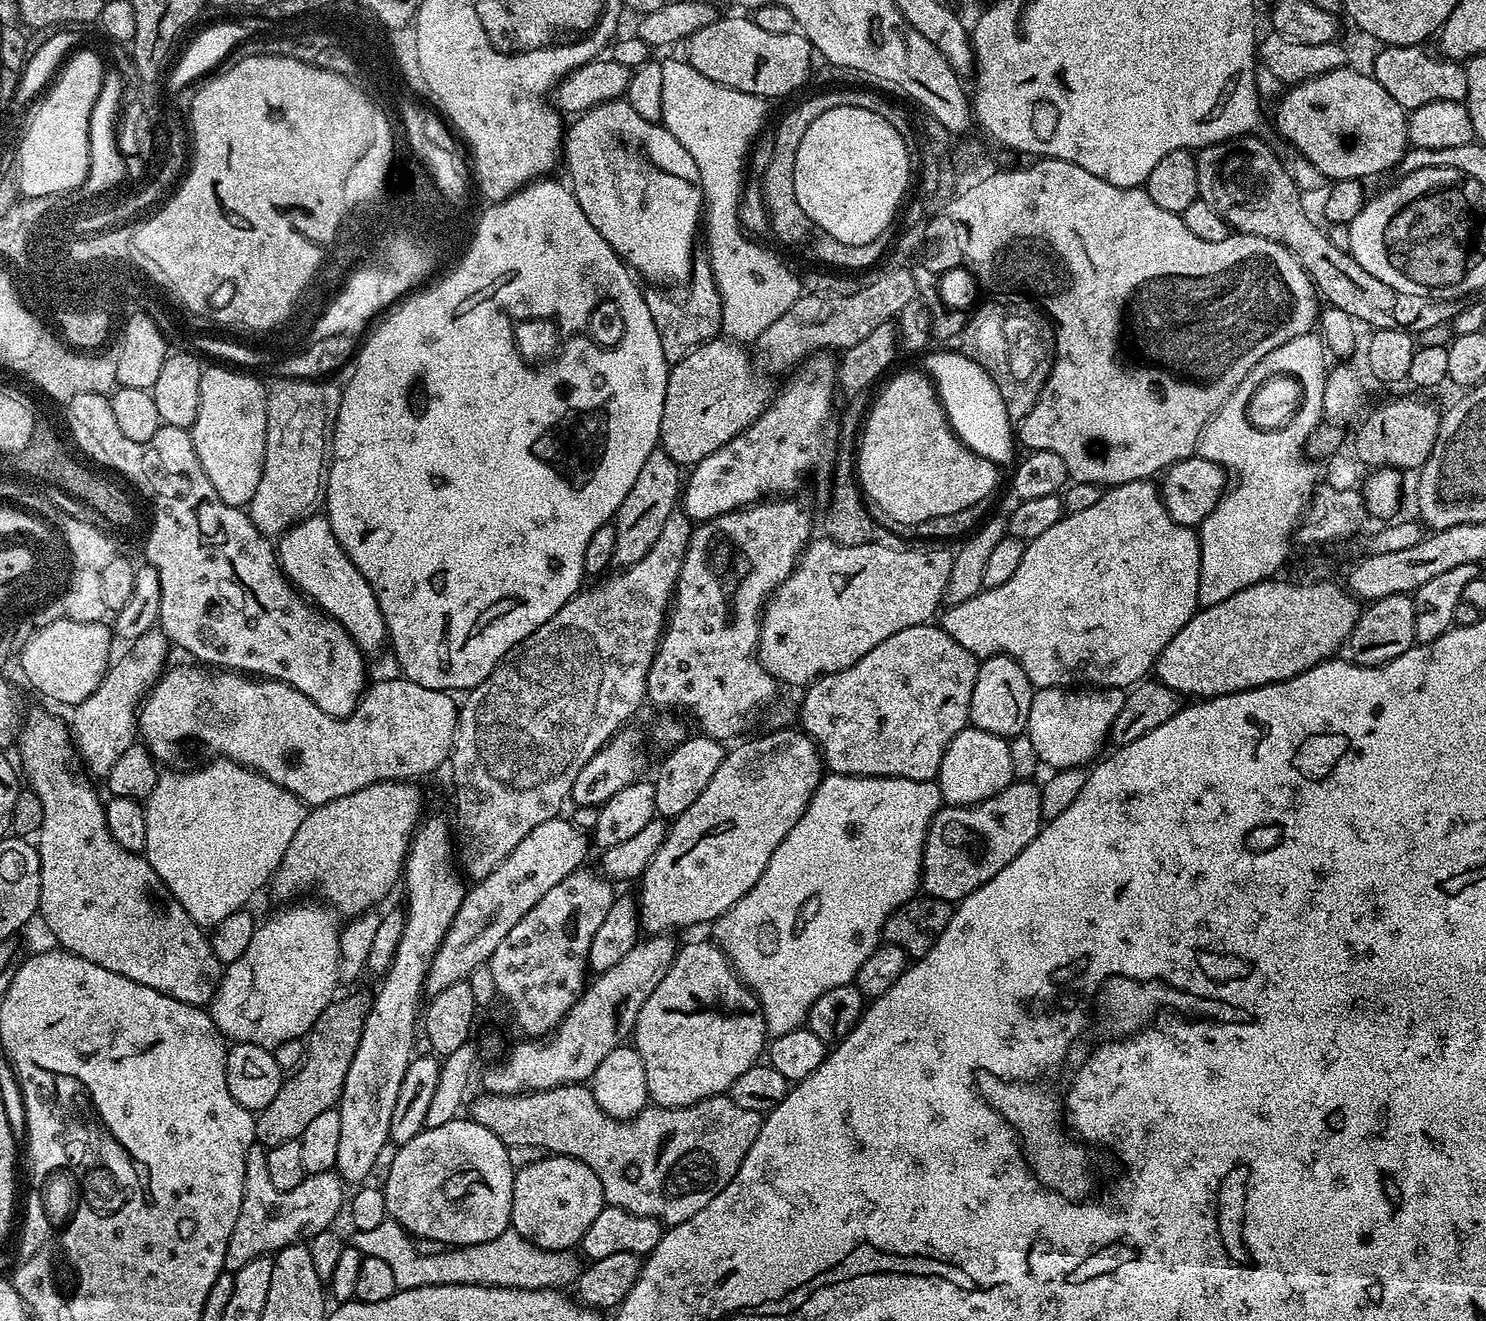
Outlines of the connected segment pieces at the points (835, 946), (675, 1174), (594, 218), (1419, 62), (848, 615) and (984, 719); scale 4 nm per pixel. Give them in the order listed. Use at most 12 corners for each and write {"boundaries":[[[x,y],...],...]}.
{"boundaries":[[[825,775],[711,925],[773,1037],[917,895],[936,780]],[[591,1087],[484,1092],[510,1150],[581,1160],[668,1226],[738,1174],[761,1113],[731,1095],[615,1120]],[[624,98],[566,128],[590,226],[633,273],[687,285],[698,165]],[[1381,47],[1370,68],[1406,110],[1464,102],[1464,64],[1427,47]],[[813,539],[756,654],[781,685],[929,623],[944,546]],[[1009,656],[979,661],[971,727],[1025,735],[1034,685]]]}

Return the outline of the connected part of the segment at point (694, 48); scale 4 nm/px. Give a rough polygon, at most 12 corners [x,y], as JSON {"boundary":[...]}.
{"boundary":[[721,15],[688,37],[710,82],[761,98],[810,80],[799,31]]}

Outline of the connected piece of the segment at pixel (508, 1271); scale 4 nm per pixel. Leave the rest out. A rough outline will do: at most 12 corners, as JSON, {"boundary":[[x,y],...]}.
{"boundary":[[387,1218],[358,1232],[397,1289],[575,1285],[575,1251],[539,1248],[511,1230],[490,1242],[416,1252]]}

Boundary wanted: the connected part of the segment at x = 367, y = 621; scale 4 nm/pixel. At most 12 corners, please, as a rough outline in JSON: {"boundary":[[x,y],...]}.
{"boundary":[[327,515],[279,537],[293,588],[348,631],[385,647],[378,598]]}

